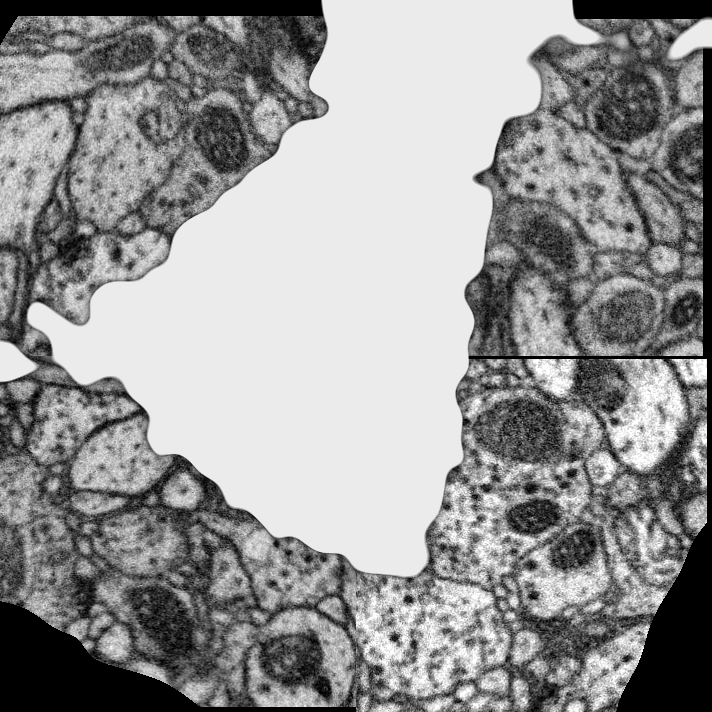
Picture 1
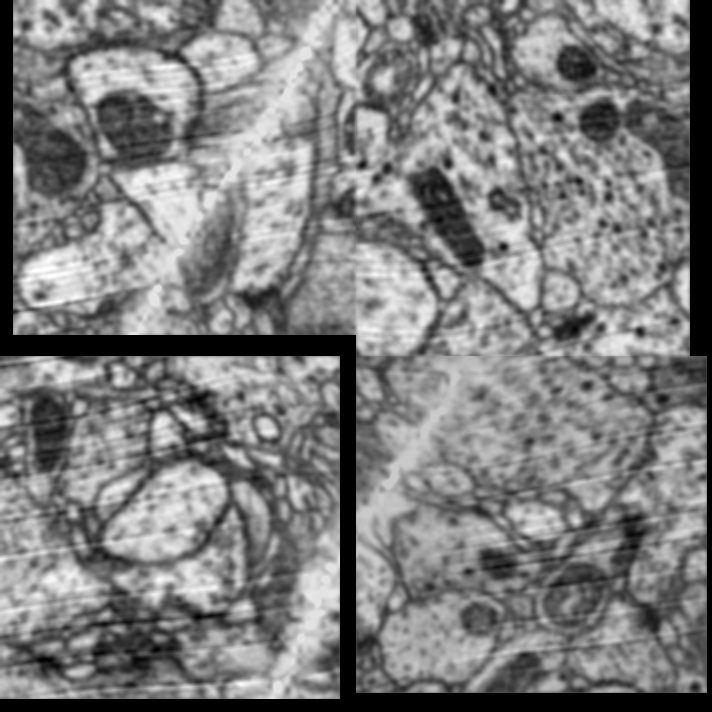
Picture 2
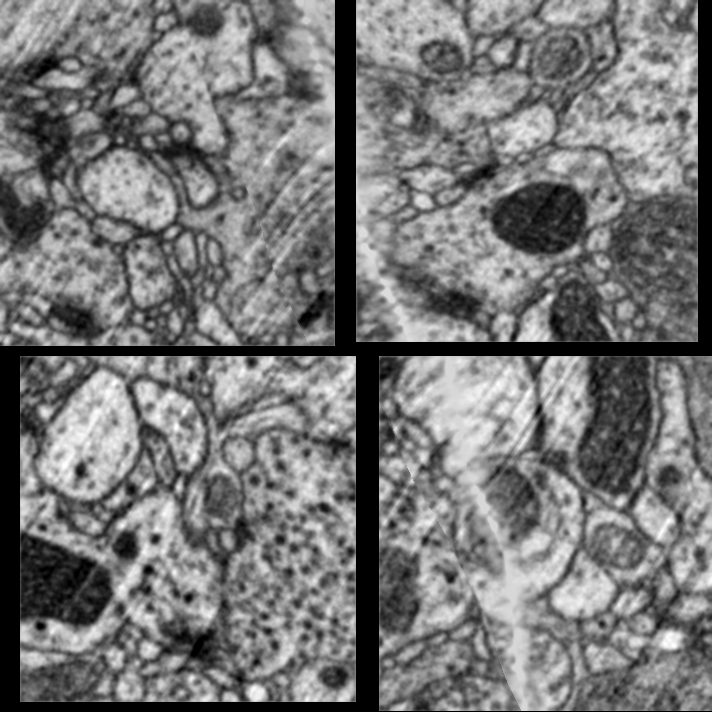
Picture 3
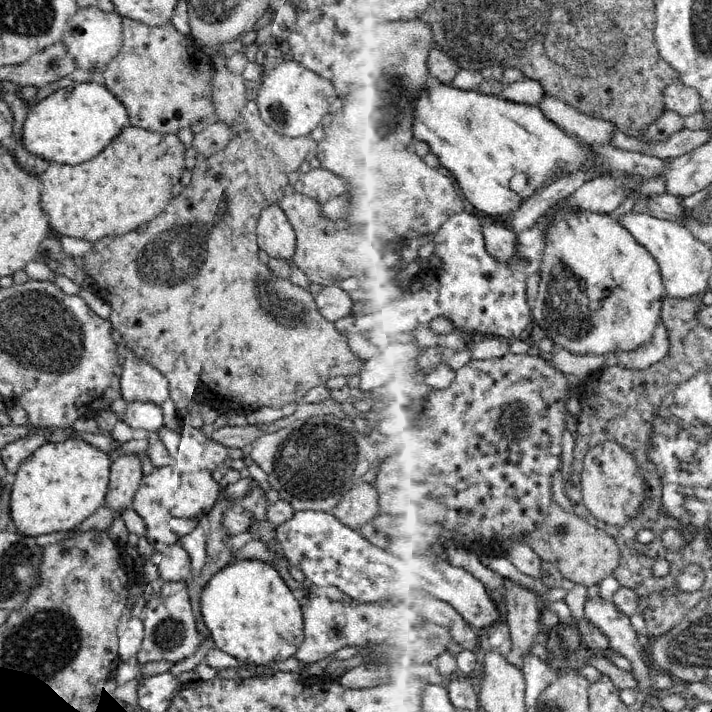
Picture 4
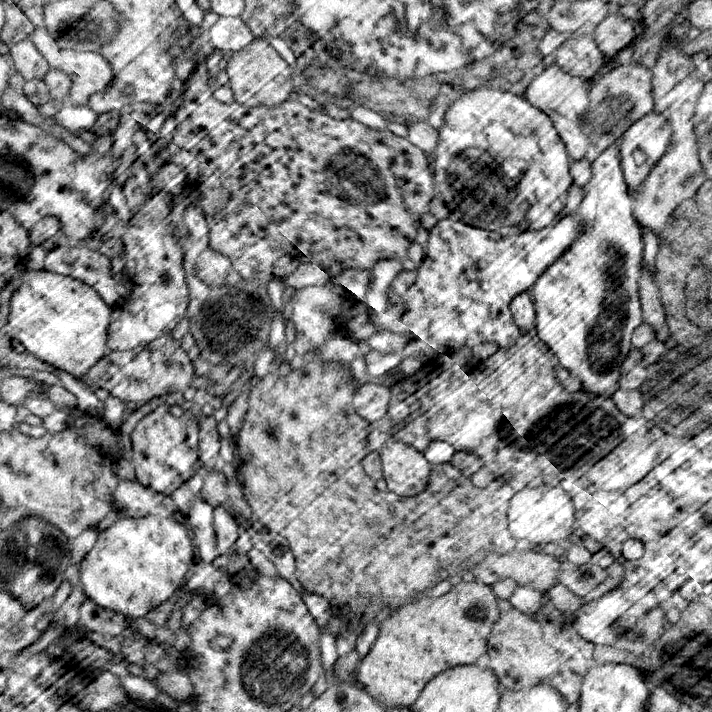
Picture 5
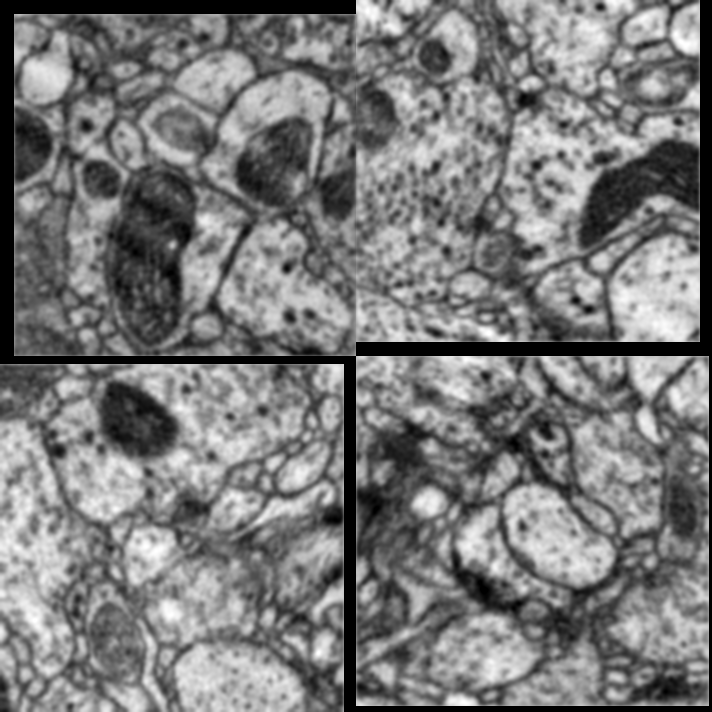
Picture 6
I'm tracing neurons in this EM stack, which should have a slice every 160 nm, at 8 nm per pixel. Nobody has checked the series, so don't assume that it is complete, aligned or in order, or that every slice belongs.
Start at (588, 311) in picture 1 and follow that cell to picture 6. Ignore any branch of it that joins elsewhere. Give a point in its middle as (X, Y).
(180, 133)

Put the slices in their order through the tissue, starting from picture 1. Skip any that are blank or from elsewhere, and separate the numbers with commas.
1, 2, 6, 3, 5, 4

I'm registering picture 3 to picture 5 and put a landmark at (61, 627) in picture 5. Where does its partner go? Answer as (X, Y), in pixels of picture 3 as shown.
(47, 135)

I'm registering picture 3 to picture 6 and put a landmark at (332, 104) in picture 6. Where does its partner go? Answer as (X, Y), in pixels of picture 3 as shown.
(479, 649)

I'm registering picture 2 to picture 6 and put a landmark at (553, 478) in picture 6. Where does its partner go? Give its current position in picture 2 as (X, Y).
(172, 463)

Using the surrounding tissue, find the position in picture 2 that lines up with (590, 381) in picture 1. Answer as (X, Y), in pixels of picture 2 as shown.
(122, 127)

